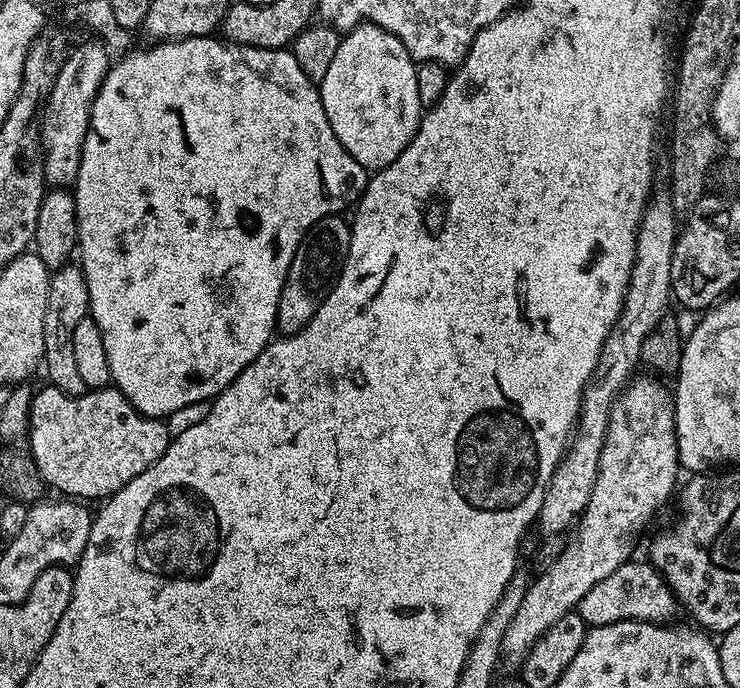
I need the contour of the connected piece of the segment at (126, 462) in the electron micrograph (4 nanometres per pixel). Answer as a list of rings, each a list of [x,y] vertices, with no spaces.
[[[51,386],[37,391],[32,397],[29,410],[29,426],[26,435],[27,451],[49,489],[57,488],[57,493],[80,502],[103,501],[120,492],[138,474],[142,474],[158,458],[164,456],[168,448],[168,425],[155,416],[144,416],[115,386],[93,388],[80,396],[66,396],[62,390]]]

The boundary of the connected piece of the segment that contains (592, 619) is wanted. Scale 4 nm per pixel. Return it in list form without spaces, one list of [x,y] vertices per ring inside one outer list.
[[[629,559],[627,564],[618,566],[614,574],[602,578],[595,586],[586,590],[586,595],[578,606],[580,617],[589,628],[610,626],[610,622],[650,622],[651,624],[668,624],[678,613],[676,595],[672,593],[668,583],[661,578],[658,570],[643,559]]]

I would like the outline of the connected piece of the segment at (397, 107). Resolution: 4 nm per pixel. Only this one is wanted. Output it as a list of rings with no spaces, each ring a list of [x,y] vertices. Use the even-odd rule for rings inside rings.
[[[364,21],[358,27],[349,29],[341,37],[338,51],[334,54],[329,69],[326,70],[326,78],[322,78],[320,83],[318,83],[320,97],[322,98],[322,110],[326,110],[326,118],[330,122],[330,130],[334,130],[338,142],[342,142],[342,146],[350,154],[350,158],[354,158],[354,162],[361,164],[364,169],[379,170],[390,166],[390,162],[394,162],[394,158],[398,158],[398,154],[402,154],[402,150],[406,150],[406,146],[410,146],[414,134],[420,128],[422,107],[420,108],[420,80],[417,77],[416,68],[418,68],[416,61],[409,51],[406,50],[406,46],[402,44],[401,40],[396,35],[390,34],[389,31],[383,30],[377,24]]]

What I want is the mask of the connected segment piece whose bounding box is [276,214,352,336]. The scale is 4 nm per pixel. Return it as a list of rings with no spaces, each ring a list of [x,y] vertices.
[[[337,214],[322,218],[304,236],[304,241],[294,254],[294,262],[284,279],[282,294],[278,298],[278,314],[276,315],[276,332],[292,336],[318,310],[318,306],[328,297],[330,290],[336,284],[338,266],[343,265],[348,256],[348,247],[352,230],[349,221],[343,215]]]

